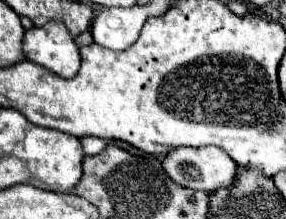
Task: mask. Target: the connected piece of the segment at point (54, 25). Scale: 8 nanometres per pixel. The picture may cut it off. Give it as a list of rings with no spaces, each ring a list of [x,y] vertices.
[[[60,20],[28,30],[22,40],[22,52],[26,60],[60,78],[74,78],[80,70],[80,50]]]

